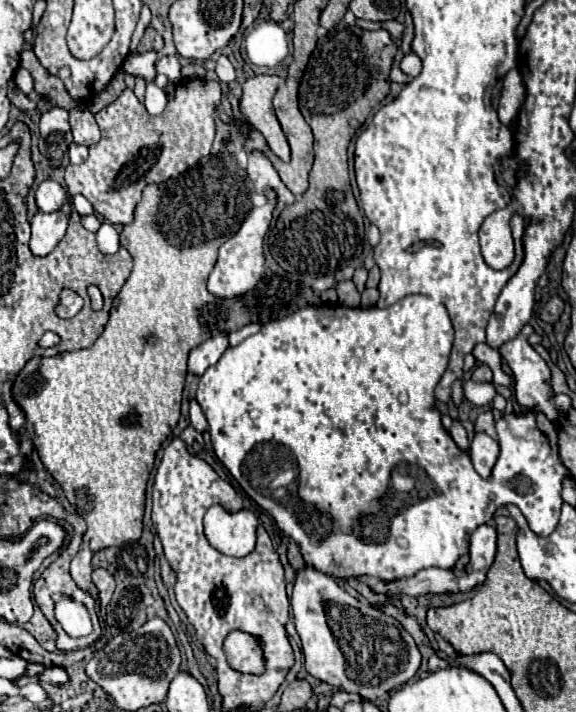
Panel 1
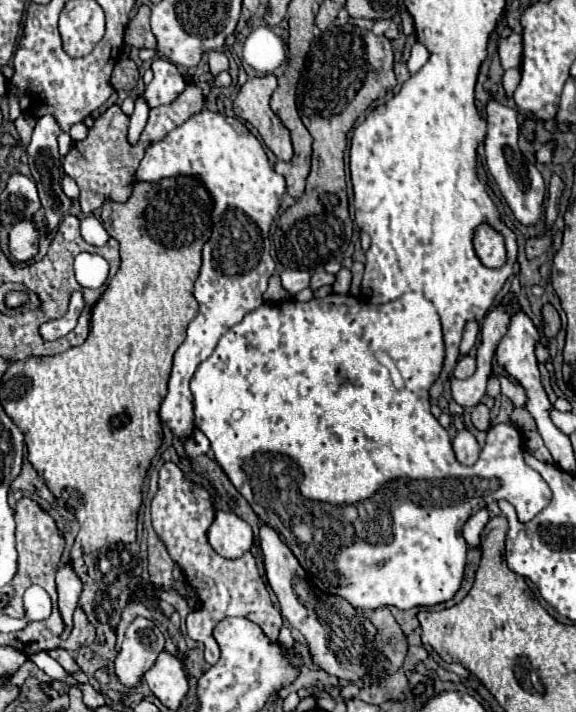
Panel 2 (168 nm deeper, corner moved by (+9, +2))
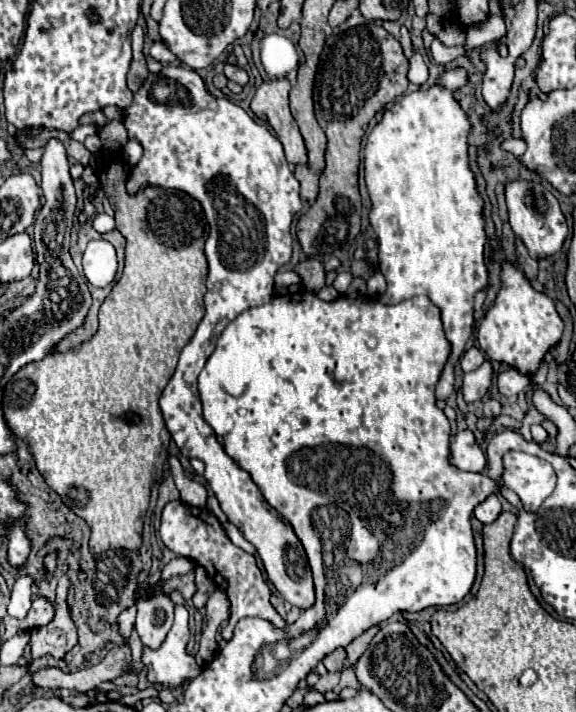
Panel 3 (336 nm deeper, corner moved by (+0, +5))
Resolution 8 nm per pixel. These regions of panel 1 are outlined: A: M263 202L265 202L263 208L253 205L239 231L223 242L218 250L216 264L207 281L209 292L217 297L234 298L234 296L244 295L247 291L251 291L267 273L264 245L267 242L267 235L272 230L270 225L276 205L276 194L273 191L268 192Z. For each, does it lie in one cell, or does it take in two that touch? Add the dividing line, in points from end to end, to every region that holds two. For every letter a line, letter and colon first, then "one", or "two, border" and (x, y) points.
A: one

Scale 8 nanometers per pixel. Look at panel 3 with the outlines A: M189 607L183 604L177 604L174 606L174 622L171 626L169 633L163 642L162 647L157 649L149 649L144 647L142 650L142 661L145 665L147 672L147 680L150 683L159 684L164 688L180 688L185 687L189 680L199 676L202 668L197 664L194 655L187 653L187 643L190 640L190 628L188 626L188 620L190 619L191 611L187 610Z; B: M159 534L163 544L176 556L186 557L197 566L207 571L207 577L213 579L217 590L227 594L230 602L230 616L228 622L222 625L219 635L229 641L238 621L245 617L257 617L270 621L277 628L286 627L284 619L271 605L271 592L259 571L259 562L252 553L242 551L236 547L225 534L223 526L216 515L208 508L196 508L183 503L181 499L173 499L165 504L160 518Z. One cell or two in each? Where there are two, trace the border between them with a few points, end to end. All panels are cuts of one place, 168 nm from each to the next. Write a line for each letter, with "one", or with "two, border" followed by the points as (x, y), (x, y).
A: one
B: one

